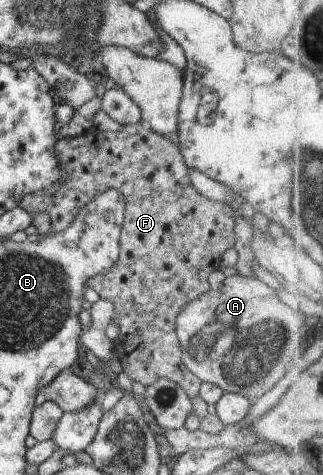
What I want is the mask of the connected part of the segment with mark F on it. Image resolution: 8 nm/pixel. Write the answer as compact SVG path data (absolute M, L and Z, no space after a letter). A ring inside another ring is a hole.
M139 121L124 125L120 132L101 132L100 138L98 132L86 136L58 137L53 154L63 173L63 181L52 184L51 193L43 189L25 195L18 207L32 216L37 212L46 212L50 219L50 231L56 233L69 226L77 211L85 204L84 180L92 180L92 195L98 195L109 187L123 195L125 212L117 262L108 270L90 278L86 285L96 292L99 299L111 301L114 306L112 319L118 329L114 354L120 361L122 371L128 374L132 382L148 386L157 379L169 379L180 386L188 399L198 396L202 380L192 375L180 360L181 349L175 335L175 319L184 306L209 290L208 275L218 269L222 257L234 251L234 210L226 203L210 201L198 195L189 184L188 168L183 164L179 148L170 140L151 132ZM98 176L104 178L104 186L100 186Z

